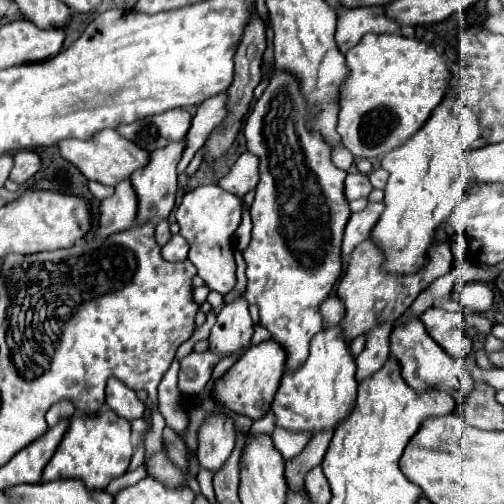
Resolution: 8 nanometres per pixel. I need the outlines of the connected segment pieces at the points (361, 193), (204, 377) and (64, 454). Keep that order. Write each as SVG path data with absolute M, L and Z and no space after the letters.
M356 172L356 174L348 174L346 176L346 182L344 182L344 196L346 196L346 200L368 198L370 192L372 192L372 184L370 184L366 174Z
M212 350L190 352L186 358L182 358L180 360L180 380L178 380L180 392L192 400L198 394L202 394L208 380L212 378L212 368L218 362L220 362L220 358L216 358L216 354L212 354Z
M102 406L96 414L72 416L70 428L64 434L52 460L46 464L40 482L76 478L82 480L88 490L104 490L114 478L126 472L130 458L132 458L130 422L120 418L108 406Z

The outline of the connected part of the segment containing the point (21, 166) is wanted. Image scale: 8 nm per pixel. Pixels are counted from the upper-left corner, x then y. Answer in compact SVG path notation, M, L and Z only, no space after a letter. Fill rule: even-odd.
M18 150L14 154L14 168L10 172L10 178L18 184L24 184L30 180L38 170L42 168L42 160L34 150Z

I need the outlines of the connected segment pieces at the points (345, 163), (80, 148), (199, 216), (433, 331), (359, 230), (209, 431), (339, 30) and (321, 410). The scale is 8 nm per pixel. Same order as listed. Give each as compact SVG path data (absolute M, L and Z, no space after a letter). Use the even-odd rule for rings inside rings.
M338 148L338 150L334 150L334 154L332 154L332 162L340 168L340 170L348 170L350 168L350 164L352 164L352 154L346 150L346 148Z
M102 130L98 132L92 140L78 140L78 138L70 138L70 140L62 140L58 144L60 154L78 166L78 170L94 182L100 182L104 186L116 186L118 182L124 182L130 178L130 174L134 170L140 170L146 166L150 152L140 150L140 146L136 146L134 142L128 142L128 138L124 138L118 130Z
M218 184L198 186L184 194L176 220L180 224L180 234L190 244L188 260L198 268L198 276L206 282L210 290L228 294L236 284L236 262L232 250L232 234L236 232L242 218L242 202L238 196L222 190Z
M428 308L422 316L428 334L456 358L466 358L472 350L472 342L466 331L466 324L460 312L448 312L440 308Z
M368 202L368 206L362 212L350 214L348 224L344 228L344 240L342 240L342 258L346 260L354 246L362 240L366 240L378 222L380 214L384 212L384 202Z
M214 412L214 416L208 418L208 422L204 422L198 432L196 458L200 462L200 468L210 472L220 470L220 466L224 466L224 462L230 458L234 446L236 434L232 420L220 412Z
M384 6L344 10L340 12L338 24L336 24L336 44L340 52L348 52L368 32L384 34L384 32L396 32L396 30L398 30L398 24L384 16Z
M332 292L322 304L320 304L320 316L322 316L322 330L312 338L310 344L310 356L302 364L300 370L286 374L280 382L280 388L274 396L272 408L278 420L278 426L288 430L308 430L312 434L324 430L324 428L336 428L340 420L352 410L352 404L356 400L356 362L352 358L348 342L344 342L344 302L336 292Z

